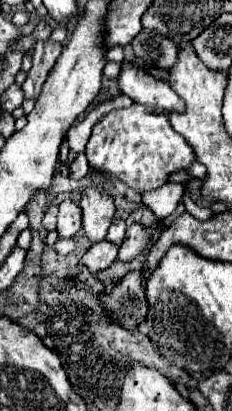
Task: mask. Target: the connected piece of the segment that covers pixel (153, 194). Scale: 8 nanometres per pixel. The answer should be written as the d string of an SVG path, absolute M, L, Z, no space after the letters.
M166 182L164 186L156 188L156 190L148 190L142 194L142 202L154 212L154 216L158 220L164 220L166 216L170 216L184 194L184 186L178 182Z

